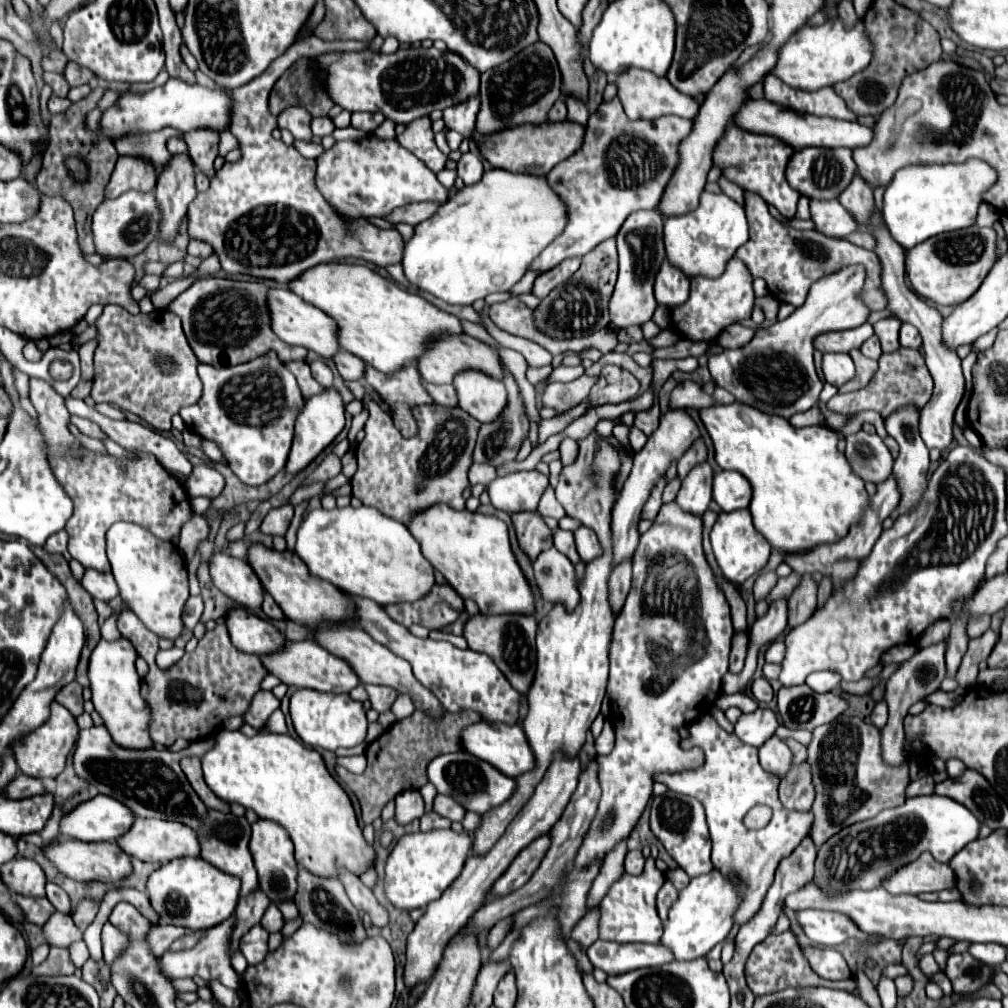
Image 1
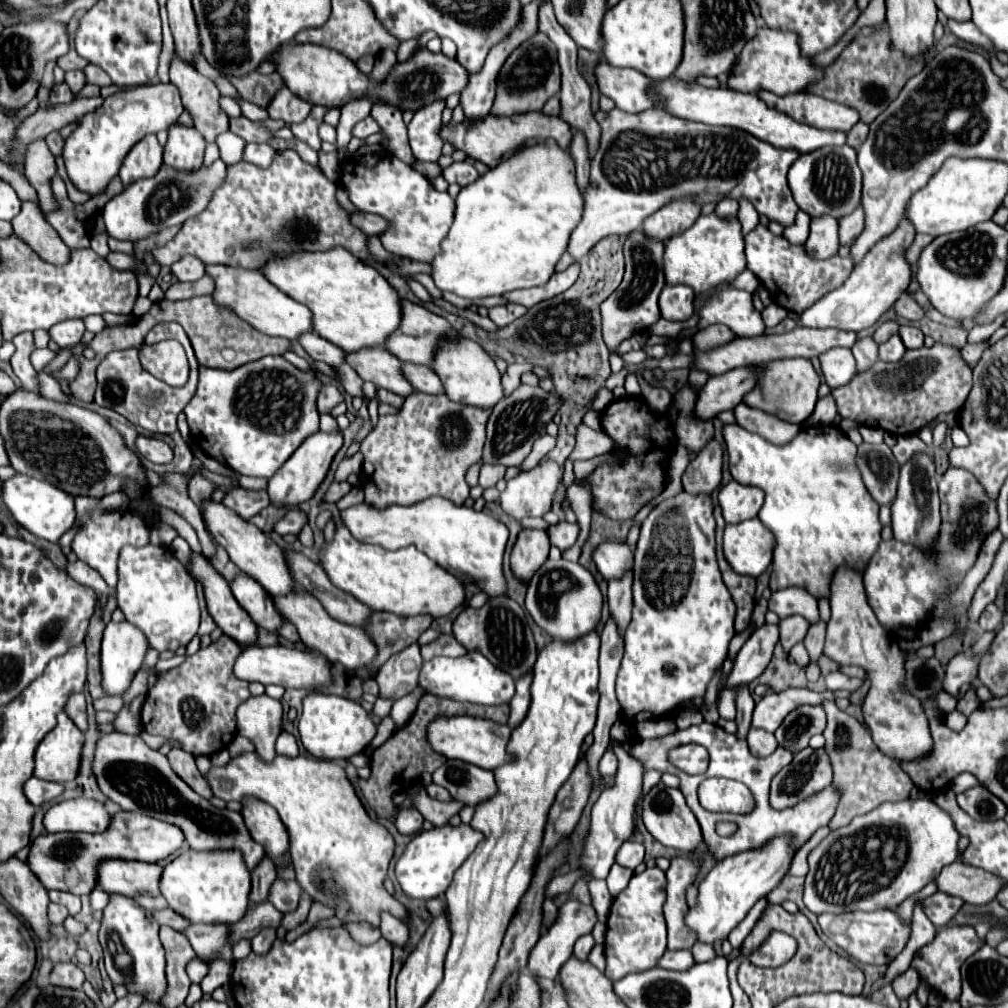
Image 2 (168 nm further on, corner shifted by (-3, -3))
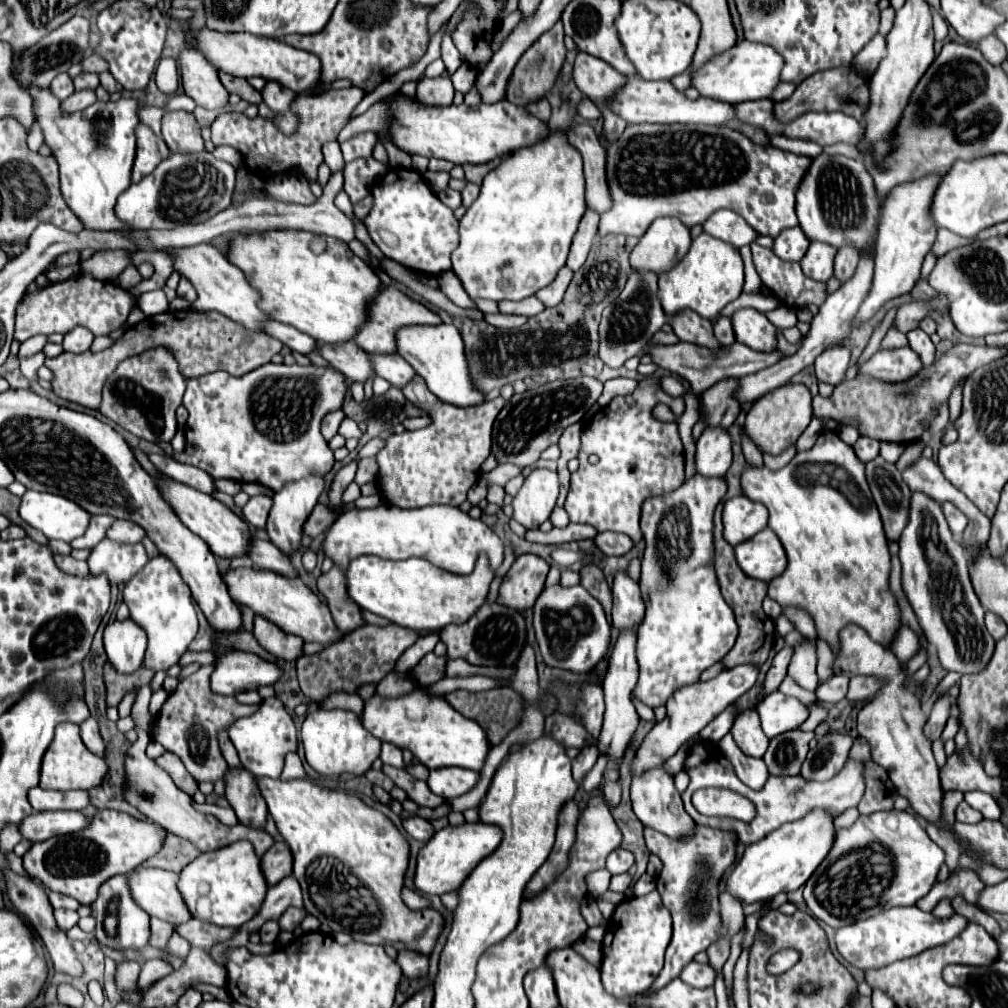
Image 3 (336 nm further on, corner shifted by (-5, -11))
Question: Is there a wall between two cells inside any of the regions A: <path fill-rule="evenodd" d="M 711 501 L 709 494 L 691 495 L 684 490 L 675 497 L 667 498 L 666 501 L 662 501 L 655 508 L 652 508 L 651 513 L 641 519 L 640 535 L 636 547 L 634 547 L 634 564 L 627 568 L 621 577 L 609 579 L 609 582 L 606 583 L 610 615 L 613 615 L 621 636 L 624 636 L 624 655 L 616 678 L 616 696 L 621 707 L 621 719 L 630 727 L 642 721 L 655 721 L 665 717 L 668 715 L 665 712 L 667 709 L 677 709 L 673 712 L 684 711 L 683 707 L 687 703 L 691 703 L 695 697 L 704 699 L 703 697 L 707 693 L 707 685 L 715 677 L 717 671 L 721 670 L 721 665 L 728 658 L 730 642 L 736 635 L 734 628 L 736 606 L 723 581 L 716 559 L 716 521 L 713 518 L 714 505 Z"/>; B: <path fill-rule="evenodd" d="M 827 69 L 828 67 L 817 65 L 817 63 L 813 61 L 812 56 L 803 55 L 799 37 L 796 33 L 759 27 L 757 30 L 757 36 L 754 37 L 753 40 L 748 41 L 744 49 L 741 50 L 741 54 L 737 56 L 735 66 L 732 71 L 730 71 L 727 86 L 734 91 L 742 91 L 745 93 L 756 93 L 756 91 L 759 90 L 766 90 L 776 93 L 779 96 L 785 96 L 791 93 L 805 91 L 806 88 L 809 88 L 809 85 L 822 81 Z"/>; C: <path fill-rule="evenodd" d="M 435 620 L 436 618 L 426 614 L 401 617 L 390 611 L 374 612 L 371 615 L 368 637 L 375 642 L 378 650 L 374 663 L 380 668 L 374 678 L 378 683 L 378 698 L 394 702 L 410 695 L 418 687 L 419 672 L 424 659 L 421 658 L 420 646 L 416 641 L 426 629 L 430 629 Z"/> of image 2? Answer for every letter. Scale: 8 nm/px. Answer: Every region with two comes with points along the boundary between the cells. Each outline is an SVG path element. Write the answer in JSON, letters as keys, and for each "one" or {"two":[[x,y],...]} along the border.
{"A":{"two":[[631,567],[633,574],[631,584],[632,607],[630,621],[623,631],[624,635]]},"B":"one","C":{"two":[[415,643],[413,642],[391,655],[379,667]]}}

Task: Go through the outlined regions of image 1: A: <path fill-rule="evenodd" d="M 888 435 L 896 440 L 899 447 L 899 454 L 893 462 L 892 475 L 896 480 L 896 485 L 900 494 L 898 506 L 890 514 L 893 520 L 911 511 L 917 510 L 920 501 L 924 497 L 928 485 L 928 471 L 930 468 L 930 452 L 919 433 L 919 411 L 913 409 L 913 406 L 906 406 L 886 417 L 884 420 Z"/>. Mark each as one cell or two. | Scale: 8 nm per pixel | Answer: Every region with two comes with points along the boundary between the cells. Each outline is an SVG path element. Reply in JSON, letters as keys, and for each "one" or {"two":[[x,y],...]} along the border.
{"A":"one"}

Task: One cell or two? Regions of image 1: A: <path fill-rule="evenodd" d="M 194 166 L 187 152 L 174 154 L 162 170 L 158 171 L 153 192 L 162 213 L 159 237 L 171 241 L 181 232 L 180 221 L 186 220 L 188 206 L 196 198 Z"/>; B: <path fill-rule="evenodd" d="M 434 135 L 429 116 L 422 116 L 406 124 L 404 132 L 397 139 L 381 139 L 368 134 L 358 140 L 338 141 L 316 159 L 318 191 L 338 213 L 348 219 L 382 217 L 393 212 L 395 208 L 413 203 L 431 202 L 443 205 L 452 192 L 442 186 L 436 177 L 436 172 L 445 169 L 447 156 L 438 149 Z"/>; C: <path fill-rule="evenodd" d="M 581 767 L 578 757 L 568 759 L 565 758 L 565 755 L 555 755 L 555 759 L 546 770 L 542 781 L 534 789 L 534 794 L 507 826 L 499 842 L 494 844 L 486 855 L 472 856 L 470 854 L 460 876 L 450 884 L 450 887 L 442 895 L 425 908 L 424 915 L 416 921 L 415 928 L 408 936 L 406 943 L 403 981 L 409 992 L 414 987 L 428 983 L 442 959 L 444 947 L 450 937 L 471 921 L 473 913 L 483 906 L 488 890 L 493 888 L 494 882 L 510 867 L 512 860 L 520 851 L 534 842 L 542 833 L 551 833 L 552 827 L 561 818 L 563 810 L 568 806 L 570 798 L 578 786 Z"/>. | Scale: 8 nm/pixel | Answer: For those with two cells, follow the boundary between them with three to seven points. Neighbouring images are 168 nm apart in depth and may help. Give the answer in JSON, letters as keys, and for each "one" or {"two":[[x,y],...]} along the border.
{"A":"one","B":{"two":[[397,139],[416,156],[435,173]]},"C":"one"}

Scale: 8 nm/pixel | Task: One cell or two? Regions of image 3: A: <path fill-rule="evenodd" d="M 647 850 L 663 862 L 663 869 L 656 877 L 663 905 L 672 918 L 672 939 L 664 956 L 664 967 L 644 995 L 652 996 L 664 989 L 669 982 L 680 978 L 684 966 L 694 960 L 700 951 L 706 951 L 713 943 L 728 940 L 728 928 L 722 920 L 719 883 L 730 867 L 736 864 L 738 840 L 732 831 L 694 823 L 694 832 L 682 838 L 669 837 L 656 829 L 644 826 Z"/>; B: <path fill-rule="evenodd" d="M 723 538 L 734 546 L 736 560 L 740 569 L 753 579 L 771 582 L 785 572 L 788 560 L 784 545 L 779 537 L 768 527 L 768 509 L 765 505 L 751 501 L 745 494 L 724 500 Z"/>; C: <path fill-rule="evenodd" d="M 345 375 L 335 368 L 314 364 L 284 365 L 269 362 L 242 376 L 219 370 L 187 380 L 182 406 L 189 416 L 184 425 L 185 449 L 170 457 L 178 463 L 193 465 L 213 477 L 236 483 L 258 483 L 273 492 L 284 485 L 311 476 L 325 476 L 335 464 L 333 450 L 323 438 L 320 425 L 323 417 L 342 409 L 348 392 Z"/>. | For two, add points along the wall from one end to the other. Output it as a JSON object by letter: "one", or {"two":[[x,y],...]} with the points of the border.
{"A":"one","B":{"two":[[767,526],[750,536],[734,546]]},"C":"one"}

